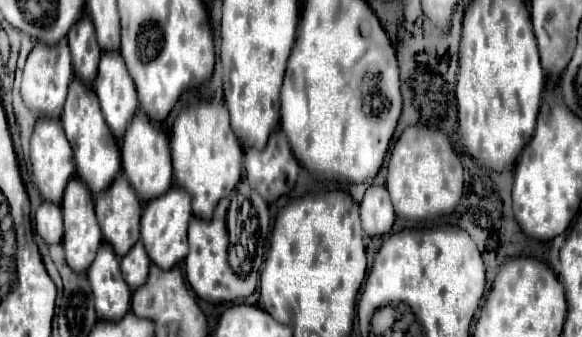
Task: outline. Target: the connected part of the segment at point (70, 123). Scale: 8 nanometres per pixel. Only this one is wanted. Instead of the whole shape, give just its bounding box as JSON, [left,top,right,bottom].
[62,78,120,194]

